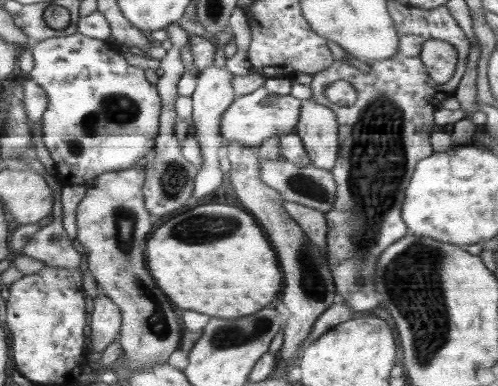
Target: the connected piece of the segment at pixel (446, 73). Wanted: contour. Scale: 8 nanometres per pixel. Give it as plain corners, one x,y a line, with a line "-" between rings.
442,39
425,42
420,53
424,66
437,84
445,84
454,74
458,53
452,43

